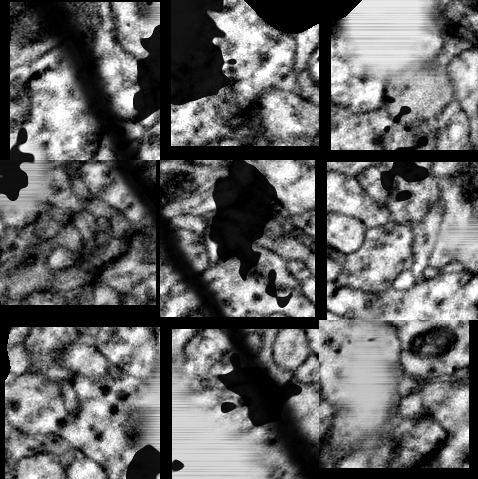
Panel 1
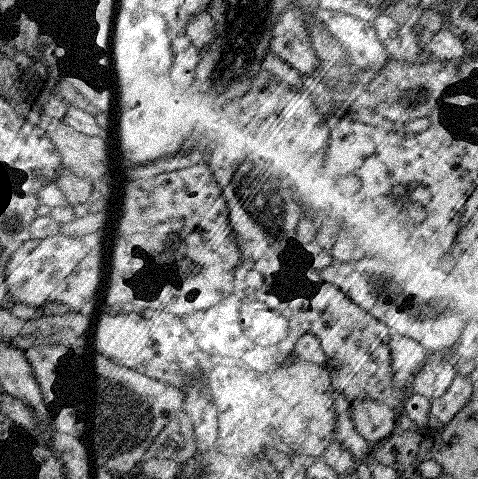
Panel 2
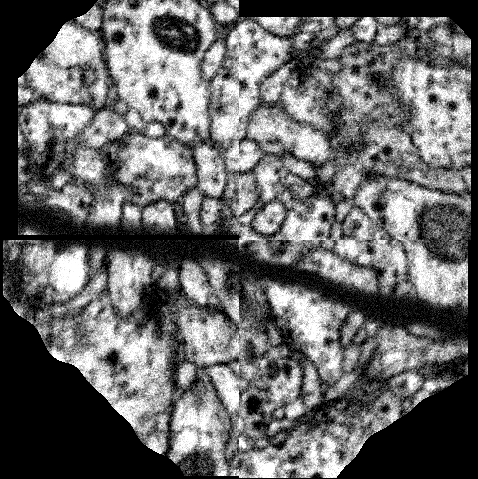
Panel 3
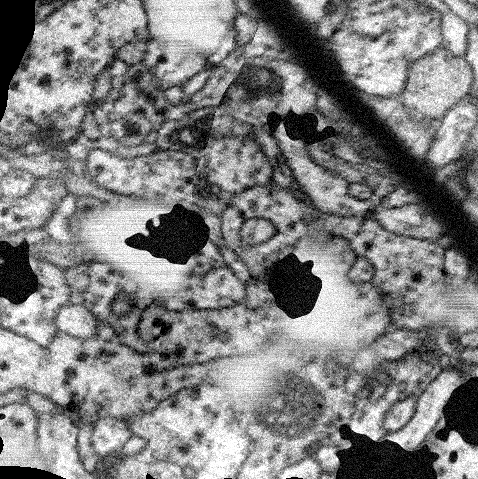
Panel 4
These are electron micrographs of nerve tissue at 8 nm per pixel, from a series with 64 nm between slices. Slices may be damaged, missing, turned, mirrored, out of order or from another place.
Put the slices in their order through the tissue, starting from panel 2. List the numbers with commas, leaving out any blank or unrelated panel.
2, 3, 1, 4

